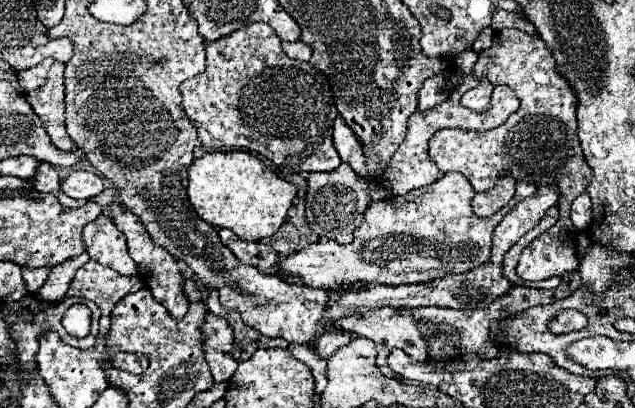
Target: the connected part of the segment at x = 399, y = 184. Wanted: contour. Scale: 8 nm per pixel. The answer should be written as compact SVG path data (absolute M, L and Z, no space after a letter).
M470 49L470 51L464 51L456 57L456 67L458 71L464 73L464 77L460 77L460 87L458 91L452 93L452 97L448 97L446 101L442 101L438 107L430 109L430 111L416 111L410 115L408 119L408 133L406 133L406 139L400 143L398 151L394 153L394 157L390 159L390 165L386 169L386 177L384 177L384 183L388 189L394 191L394 195L404 195L416 187L424 187L428 183L434 183L442 173L440 169L430 161L428 157L428 139L440 131L440 129L464 129L464 131L490 131L498 125L502 125L510 113L518 111L518 105L520 101L516 99L516 93L506 87L506 85L496 85L494 87L494 93L492 93L492 105L486 113L478 113L478 111L472 111L472 109L466 109L462 103L460 103L460 95L463 95L466 91L479 85L480 80L476 79L470 71L476 63L476 53Z

